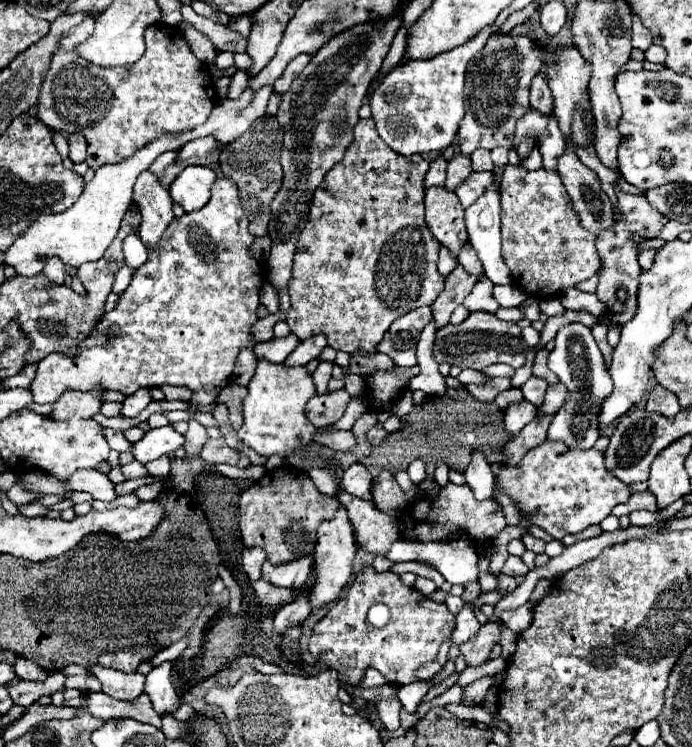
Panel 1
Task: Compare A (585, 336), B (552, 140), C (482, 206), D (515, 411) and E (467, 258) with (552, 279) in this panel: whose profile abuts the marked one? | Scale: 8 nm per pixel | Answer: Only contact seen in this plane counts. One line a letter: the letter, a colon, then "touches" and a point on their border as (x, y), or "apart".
A: apart
B: touches (548, 169)
C: touches (500, 230)
D: apart
E: apart

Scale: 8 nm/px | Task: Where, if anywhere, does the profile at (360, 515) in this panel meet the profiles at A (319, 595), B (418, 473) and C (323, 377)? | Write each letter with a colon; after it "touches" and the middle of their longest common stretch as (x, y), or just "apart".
A: touches (350, 525)
B: apart
C: apart

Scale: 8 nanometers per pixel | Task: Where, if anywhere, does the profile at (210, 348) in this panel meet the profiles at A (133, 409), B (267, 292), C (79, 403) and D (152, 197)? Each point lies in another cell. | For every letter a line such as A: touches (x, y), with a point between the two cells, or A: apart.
A: touches (137, 389)
B: touches (259, 293)
C: touches (77, 390)
D: touches (162, 234)

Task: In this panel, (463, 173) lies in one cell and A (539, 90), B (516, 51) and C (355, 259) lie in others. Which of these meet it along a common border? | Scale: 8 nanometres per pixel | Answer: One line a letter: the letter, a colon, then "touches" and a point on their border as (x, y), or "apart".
A: apart
B: touches (463, 155)
C: apart

